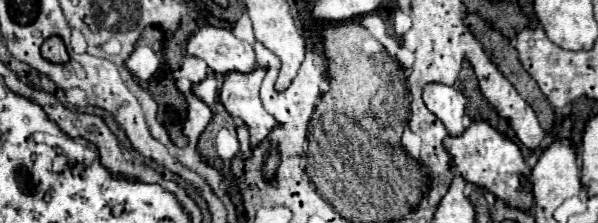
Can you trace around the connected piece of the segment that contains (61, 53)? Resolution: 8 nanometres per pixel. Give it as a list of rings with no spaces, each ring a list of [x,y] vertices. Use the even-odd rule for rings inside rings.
[[[48,38],[44,44],[42,44],[42,58],[52,62],[52,64],[66,64],[70,62],[70,56],[66,52],[66,46],[60,38]]]

